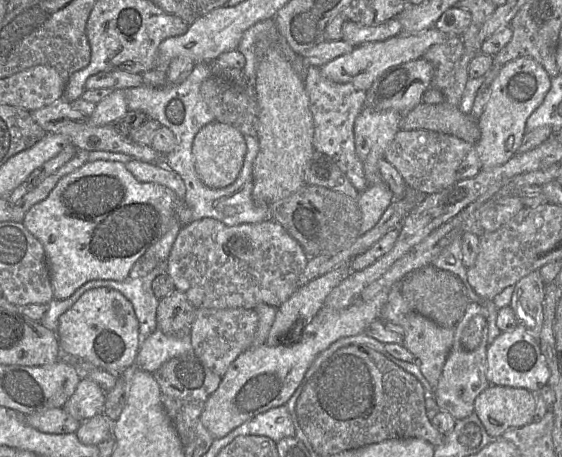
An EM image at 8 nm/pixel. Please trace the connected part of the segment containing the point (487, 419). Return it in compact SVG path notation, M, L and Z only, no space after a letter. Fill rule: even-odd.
M489 385L474 401L474 413L478 416L486 432L496 439L510 428L517 428L533 422L535 399L525 388Z

